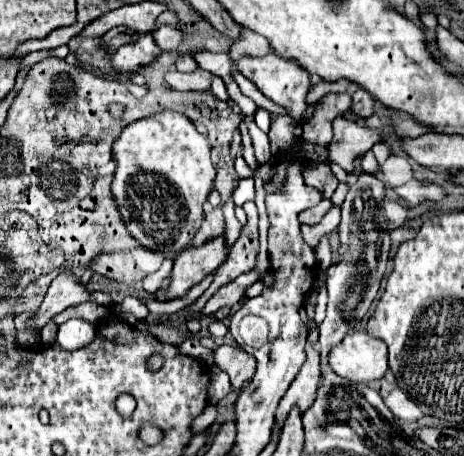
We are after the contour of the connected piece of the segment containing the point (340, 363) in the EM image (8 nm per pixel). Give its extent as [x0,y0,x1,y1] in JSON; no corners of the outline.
[329,332,387,382]

